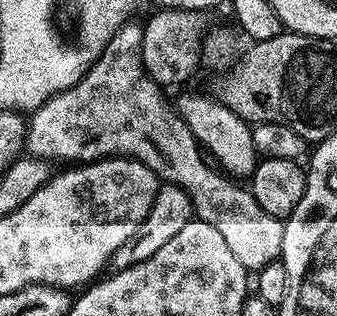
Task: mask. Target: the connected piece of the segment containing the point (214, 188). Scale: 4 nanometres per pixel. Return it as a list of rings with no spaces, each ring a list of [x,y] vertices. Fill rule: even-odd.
[[[136,20],[125,22],[124,27],[112,37],[110,44],[106,44],[102,56],[98,56],[86,76],[78,80],[78,84],[66,88],[61,94],[52,95],[50,100],[31,111],[27,153],[31,157],[45,160],[61,158],[66,162],[64,164],[99,162],[101,158],[135,158],[137,162],[146,164],[146,168],[153,170],[157,178],[185,190],[192,200],[195,217],[206,224],[214,224],[214,228],[218,228],[220,235],[225,238],[230,252],[234,252],[238,264],[242,264],[249,272],[258,272],[266,264],[281,257],[284,222],[263,210],[258,200],[254,200],[251,189],[244,187],[243,190],[239,181],[233,180],[219,169],[208,170],[200,143],[192,135],[188,125],[180,119],[175,105],[164,99],[165,91],[162,87],[148,75],[144,60],[144,32],[145,27],[141,23],[139,26]]]

